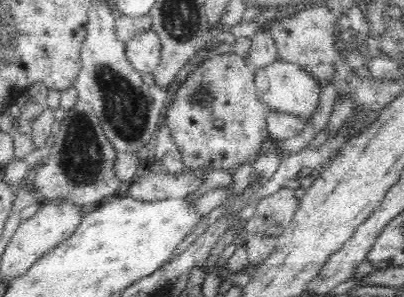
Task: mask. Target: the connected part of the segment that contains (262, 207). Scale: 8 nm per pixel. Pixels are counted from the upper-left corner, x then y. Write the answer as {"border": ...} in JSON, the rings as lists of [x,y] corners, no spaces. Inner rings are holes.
{"border":[[[284,186],[258,202],[254,215],[247,220],[245,226],[247,230],[245,247],[248,252],[248,264],[257,267],[273,254],[279,235],[283,234],[283,231],[293,220],[299,201],[295,195],[295,190]]]}

